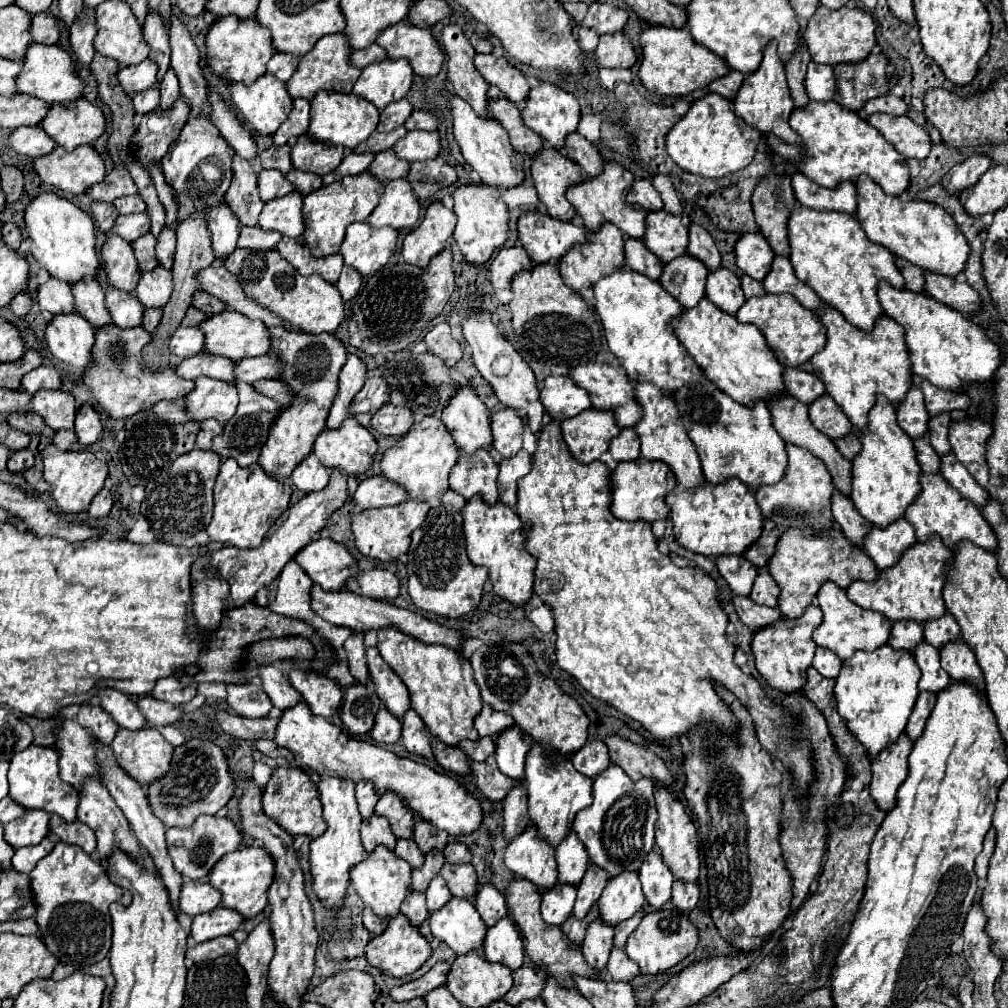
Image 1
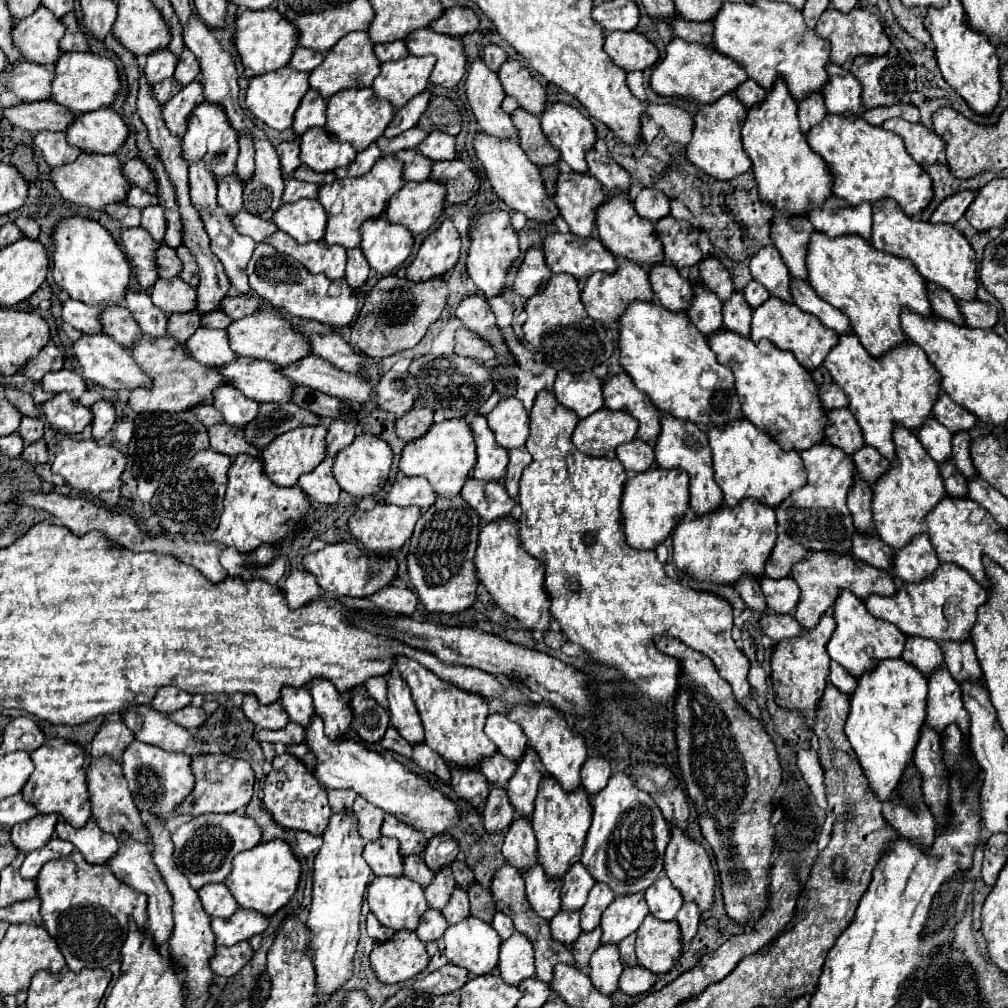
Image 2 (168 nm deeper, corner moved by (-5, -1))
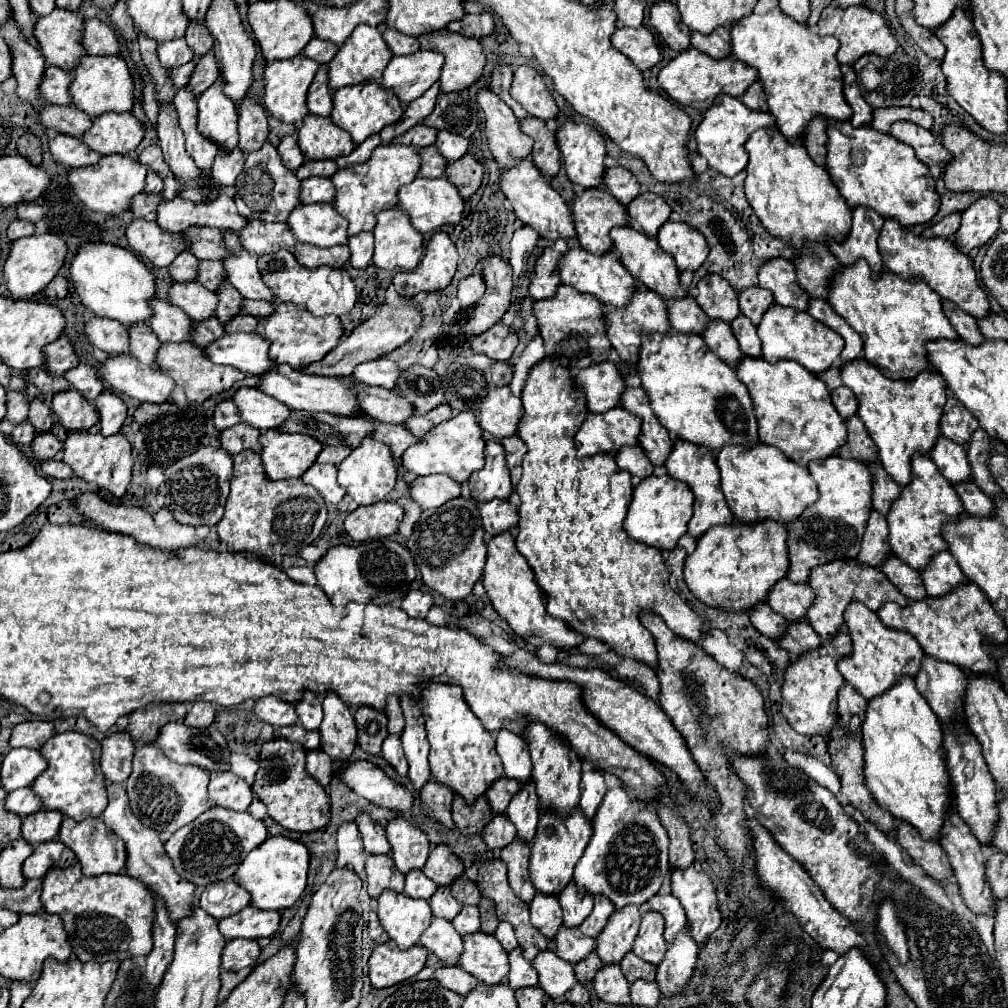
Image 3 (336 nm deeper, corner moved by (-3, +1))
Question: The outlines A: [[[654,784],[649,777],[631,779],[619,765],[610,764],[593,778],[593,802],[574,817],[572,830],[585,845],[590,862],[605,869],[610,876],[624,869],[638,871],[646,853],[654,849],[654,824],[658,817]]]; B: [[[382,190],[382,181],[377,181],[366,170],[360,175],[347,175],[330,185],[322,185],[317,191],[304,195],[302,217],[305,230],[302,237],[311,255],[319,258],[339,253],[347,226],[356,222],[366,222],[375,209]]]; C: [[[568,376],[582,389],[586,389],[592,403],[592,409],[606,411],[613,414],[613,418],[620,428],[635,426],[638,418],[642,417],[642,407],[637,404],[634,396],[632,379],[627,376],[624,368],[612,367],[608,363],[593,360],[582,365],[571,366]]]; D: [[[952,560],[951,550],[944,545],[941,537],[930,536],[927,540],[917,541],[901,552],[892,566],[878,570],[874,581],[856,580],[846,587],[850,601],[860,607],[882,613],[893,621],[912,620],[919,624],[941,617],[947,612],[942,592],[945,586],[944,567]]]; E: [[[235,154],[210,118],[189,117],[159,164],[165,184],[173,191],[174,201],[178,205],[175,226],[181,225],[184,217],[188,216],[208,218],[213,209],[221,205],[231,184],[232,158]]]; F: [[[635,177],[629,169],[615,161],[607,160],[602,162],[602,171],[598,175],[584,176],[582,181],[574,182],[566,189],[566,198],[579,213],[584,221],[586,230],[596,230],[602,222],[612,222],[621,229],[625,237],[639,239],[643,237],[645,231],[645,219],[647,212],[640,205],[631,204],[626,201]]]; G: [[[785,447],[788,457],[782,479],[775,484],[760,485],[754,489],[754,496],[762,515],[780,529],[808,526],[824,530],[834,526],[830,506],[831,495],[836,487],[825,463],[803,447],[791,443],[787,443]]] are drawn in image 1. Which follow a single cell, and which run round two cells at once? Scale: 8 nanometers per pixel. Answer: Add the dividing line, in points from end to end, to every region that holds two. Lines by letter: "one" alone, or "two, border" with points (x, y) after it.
A: one
B: one
C: one
D: one
E: one
F: one
G: one

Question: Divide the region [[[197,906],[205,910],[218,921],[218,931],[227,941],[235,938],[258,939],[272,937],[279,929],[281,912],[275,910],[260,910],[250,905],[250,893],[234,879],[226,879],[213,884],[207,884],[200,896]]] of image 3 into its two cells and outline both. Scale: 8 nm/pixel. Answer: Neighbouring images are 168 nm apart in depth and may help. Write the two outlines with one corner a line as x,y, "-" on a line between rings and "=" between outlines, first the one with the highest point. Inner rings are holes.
234,879
207,884
197,903
197,906
213,916
216,921
237,914
249,905
250,893
236,884
=
249,905
232,916
218,921
218,931
227,941
235,938
272,937
279,929
281,912
260,910

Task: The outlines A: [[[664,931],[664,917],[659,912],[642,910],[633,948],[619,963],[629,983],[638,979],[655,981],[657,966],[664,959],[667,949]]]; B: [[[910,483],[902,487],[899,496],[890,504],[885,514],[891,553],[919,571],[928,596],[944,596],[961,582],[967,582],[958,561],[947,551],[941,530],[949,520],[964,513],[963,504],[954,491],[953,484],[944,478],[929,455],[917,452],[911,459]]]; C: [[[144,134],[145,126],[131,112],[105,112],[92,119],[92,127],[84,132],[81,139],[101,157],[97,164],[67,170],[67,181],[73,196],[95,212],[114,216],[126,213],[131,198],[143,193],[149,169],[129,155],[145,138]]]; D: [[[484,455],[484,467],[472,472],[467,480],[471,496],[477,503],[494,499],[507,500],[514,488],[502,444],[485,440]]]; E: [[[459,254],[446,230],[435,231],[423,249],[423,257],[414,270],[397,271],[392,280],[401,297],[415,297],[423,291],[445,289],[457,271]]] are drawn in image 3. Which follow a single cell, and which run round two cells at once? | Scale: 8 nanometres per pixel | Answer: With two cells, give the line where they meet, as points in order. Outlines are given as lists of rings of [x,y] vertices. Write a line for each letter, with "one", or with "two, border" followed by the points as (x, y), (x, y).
A: two, border (631, 952), (644, 960), (656, 967)
B: two, border (946, 550), (941, 549), (937, 551), (919, 571)
C: two, border (128, 155), (110, 153), (101, 157)
D: one
E: one

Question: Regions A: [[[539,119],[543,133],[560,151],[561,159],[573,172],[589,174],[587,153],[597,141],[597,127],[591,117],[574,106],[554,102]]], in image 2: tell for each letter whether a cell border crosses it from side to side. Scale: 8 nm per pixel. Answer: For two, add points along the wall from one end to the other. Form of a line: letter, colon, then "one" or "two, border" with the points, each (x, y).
A: one

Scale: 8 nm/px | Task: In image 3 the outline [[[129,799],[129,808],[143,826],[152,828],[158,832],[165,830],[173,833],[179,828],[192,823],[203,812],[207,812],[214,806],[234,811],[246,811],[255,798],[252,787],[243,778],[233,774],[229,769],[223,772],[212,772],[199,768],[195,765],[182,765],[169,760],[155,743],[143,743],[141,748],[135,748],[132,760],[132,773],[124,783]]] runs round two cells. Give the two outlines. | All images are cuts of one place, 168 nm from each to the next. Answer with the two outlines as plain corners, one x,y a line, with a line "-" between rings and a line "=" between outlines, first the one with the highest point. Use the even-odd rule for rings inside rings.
143,743
141,748
135,748
132,773
124,787
129,808
143,826
173,833
215,806
208,798
209,781
209,773
202,768
172,762
155,743
=
229,769
209,773
208,798
215,806
234,811
246,811
255,798
252,787

